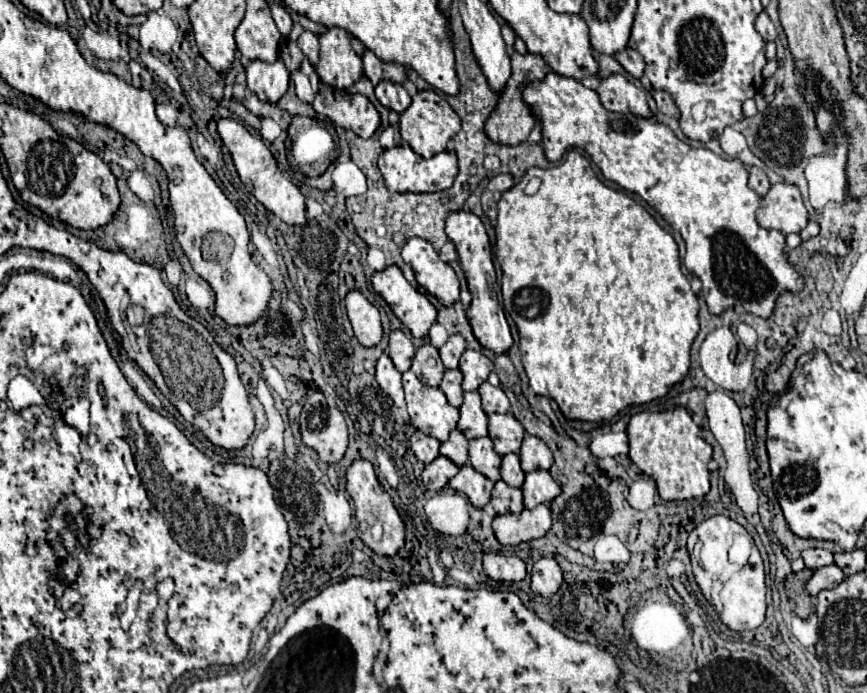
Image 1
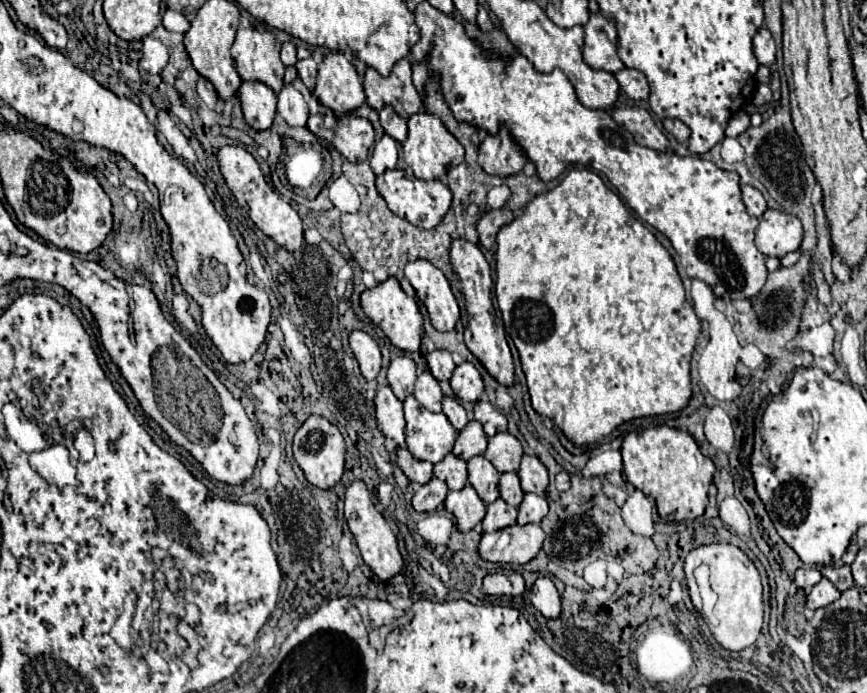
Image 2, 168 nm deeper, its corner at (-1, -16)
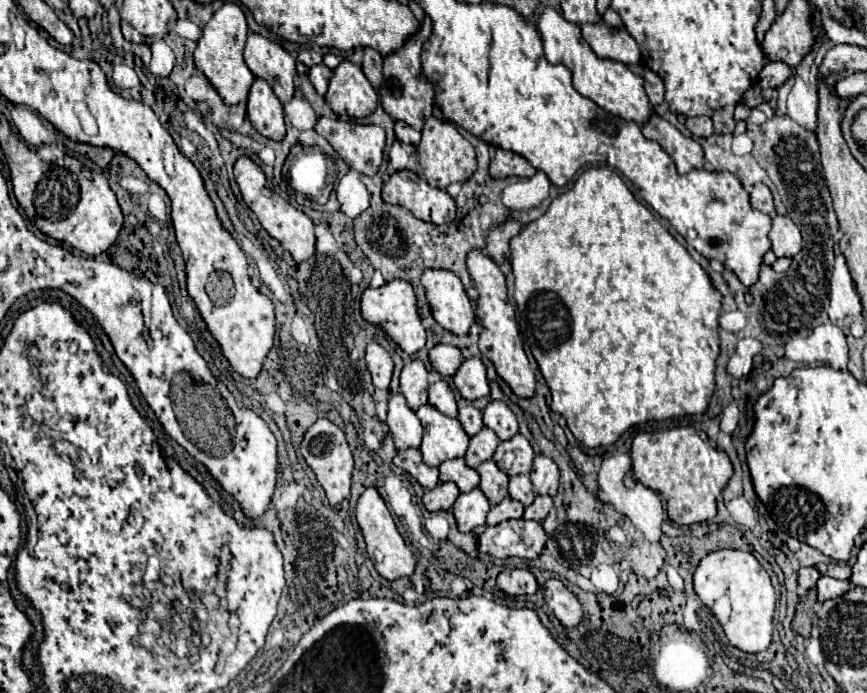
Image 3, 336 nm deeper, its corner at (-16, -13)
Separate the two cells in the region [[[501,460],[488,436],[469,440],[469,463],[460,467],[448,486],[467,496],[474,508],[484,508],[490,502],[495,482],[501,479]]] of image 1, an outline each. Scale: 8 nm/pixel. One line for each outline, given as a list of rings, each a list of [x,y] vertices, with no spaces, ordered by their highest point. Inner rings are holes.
[[[488,436],[469,440],[469,463],[472,468],[492,480],[501,479],[502,457],[494,452],[493,443]]]
[[[470,463],[460,467],[456,476],[448,482],[448,486],[467,496],[469,504],[474,508],[484,508],[491,499],[495,482],[472,468]]]

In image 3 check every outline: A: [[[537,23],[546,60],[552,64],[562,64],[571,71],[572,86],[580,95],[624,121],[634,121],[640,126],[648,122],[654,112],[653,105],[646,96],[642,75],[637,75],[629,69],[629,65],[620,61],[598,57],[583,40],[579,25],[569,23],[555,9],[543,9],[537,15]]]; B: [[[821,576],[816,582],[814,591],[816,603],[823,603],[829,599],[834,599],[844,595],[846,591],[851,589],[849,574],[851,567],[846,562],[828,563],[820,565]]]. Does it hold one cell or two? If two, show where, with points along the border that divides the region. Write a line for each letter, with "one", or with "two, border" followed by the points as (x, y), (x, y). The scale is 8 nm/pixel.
A: one
B: two, border (821, 574), (825, 573), (834, 578), (848, 580)

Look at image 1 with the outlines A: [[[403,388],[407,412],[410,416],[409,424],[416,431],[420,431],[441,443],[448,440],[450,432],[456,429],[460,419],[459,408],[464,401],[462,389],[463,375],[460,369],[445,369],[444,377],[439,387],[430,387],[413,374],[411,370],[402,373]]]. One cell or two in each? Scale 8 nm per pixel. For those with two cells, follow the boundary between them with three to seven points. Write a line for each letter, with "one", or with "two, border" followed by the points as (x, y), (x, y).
A: two, border (439, 386), (447, 400), (458, 409)

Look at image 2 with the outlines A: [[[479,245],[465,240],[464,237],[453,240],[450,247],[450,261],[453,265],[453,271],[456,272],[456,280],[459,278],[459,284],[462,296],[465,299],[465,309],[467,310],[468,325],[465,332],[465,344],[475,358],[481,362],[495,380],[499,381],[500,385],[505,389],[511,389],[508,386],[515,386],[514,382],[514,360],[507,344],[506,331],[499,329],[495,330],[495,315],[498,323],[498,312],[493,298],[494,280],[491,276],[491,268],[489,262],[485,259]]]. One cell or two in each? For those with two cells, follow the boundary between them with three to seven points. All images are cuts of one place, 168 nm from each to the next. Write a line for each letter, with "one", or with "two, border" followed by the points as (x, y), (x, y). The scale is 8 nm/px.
A: one

